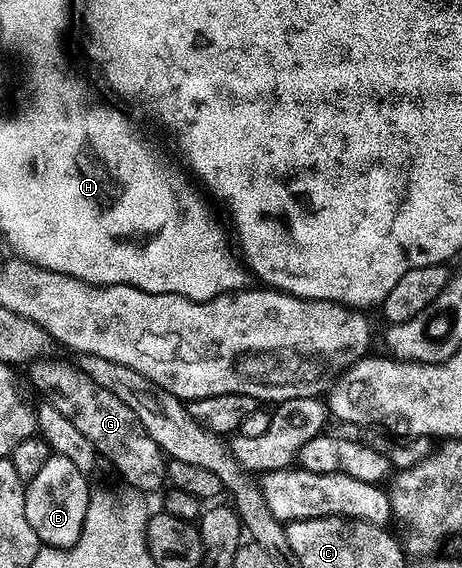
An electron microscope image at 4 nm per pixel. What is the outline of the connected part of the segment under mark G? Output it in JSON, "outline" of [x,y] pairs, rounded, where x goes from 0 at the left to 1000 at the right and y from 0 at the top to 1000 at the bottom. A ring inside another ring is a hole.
{"outline":[[[104,629],[78,636],[65,641],[63,653],[87,681],[106,694],[102,697],[117,699],[119,718],[141,727],[141,734],[149,734],[149,741],[158,741],[158,748],[167,748],[167,755],[175,755],[175,762],[184,762],[184,769],[201,776],[208,796],[221,806],[225,801],[266,835],[271,849],[286,850],[301,864],[335,864],[344,856],[355,856],[361,850],[364,810],[340,776],[323,769],[314,748],[297,741],[297,727],[288,727],[288,720],[279,720],[271,706],[245,699],[245,692],[210,692],[206,674],[193,671],[193,664],[184,664],[184,657],[175,657],[160,637],[132,639],[117,632]]]}

